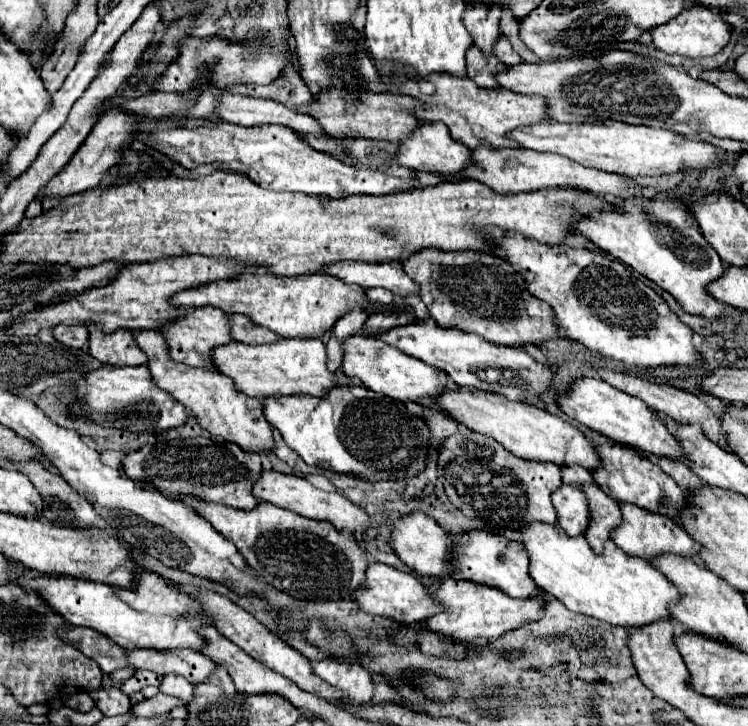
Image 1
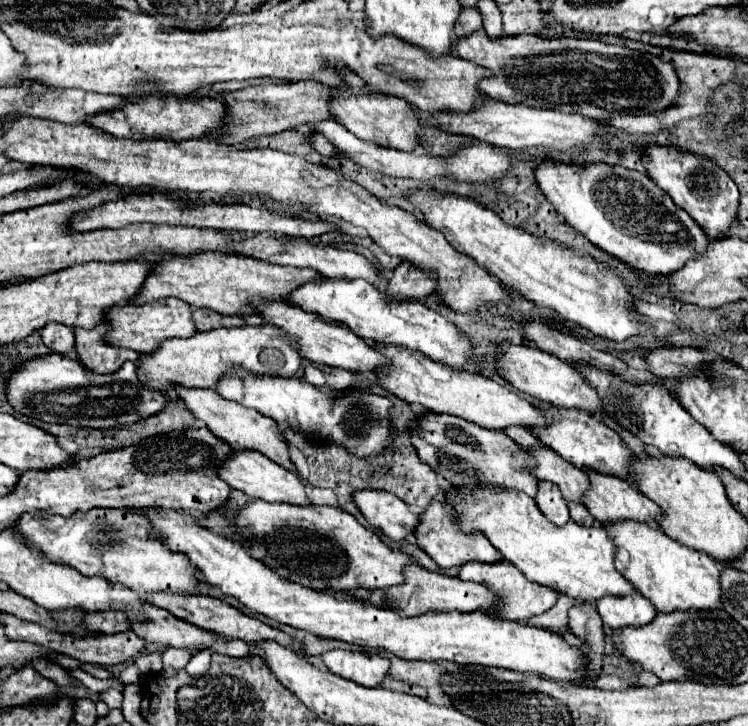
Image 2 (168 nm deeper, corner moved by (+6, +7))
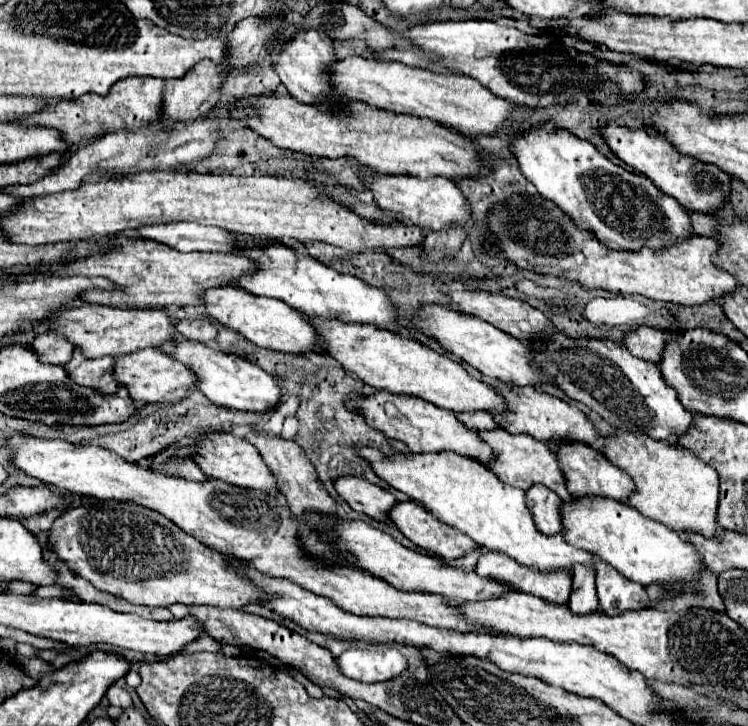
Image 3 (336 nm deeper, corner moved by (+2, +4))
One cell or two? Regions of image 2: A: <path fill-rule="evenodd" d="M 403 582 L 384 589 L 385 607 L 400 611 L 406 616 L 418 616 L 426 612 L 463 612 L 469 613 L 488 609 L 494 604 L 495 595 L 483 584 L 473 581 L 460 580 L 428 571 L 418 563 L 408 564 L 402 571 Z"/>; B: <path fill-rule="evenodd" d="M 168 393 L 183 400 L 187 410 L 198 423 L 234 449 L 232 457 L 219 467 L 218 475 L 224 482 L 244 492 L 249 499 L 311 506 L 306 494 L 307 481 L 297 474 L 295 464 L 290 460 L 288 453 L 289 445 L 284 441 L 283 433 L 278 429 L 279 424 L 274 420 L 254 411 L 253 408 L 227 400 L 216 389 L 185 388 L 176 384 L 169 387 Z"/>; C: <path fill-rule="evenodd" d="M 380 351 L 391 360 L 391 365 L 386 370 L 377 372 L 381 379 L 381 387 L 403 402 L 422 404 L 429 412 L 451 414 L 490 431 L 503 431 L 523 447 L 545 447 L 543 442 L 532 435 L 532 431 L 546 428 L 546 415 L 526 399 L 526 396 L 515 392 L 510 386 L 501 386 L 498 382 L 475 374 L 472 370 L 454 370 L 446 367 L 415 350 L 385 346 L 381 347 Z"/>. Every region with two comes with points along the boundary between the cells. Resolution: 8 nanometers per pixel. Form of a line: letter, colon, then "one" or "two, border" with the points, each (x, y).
A: one
B: two, border (234, 449), (254, 449), (260, 451), (279, 465), (295, 471)
C: two, border (502, 430), (511, 425), (516, 425), (531, 431)

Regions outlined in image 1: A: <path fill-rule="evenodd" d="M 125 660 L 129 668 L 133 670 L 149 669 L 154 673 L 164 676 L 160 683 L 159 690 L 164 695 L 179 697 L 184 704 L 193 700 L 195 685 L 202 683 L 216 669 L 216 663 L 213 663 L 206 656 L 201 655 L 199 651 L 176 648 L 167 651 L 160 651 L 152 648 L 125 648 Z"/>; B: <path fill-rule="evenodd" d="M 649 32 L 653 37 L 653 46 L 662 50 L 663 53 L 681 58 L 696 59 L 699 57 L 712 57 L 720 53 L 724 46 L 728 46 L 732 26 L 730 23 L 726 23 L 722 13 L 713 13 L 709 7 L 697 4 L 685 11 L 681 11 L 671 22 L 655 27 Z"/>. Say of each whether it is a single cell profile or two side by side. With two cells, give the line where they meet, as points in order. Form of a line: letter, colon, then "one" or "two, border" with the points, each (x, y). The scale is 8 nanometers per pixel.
A: two, border (164, 676), (170, 672), (181, 674), (194, 686)
B: one

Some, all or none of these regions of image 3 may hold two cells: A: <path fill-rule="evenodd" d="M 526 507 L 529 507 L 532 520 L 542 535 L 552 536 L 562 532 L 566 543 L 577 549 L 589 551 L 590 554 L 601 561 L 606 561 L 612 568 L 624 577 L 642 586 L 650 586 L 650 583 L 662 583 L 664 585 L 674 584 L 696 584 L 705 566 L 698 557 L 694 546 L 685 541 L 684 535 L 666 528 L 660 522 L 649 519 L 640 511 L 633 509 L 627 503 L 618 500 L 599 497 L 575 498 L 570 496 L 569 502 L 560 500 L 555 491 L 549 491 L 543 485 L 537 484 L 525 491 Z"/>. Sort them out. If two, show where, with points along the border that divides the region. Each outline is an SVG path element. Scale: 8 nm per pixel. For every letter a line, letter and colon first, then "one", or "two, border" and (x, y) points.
A: two, border (561, 500), (559, 508), (561, 531)

